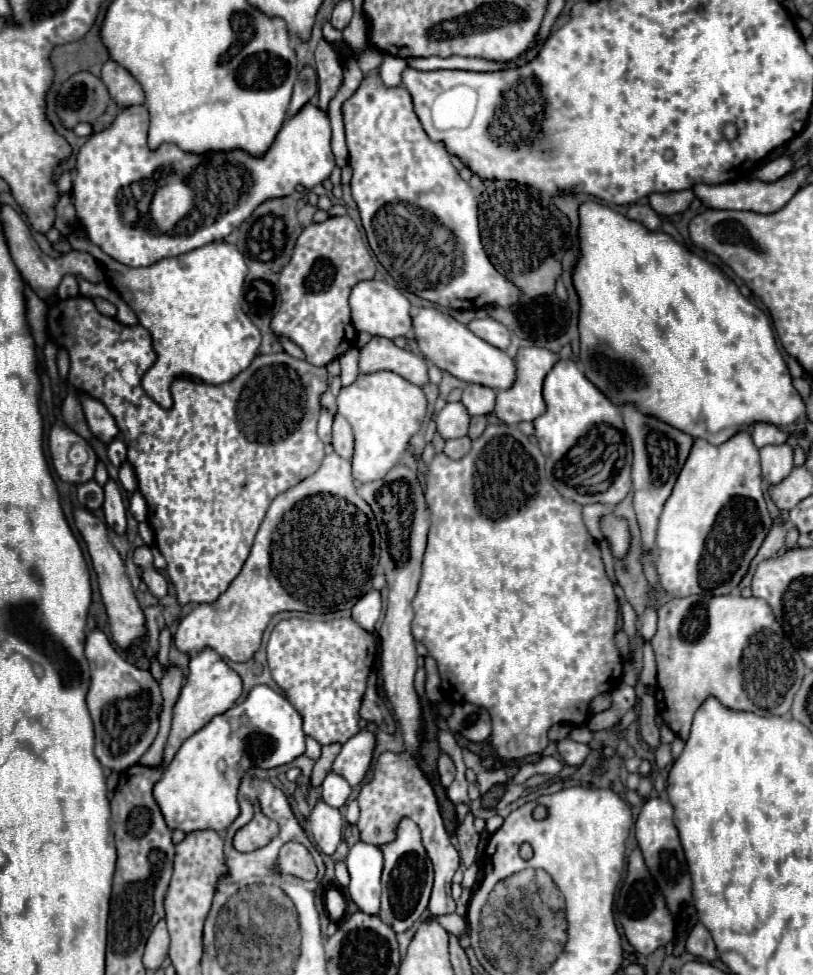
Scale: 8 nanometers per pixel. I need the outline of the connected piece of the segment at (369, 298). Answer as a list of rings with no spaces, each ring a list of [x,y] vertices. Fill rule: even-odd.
[[[360,281],[352,287],[350,293],[350,311],[352,311],[352,325],[356,331],[366,331],[370,335],[380,335],[386,339],[402,337],[412,329],[412,317],[410,317],[410,301],[392,285],[386,281]]]

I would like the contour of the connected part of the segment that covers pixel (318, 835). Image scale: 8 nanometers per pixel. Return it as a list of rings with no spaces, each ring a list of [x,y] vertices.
[[[318,799],[316,807],[310,813],[310,829],[316,847],[332,855],[342,839],[342,815],[338,809],[332,809],[328,803]]]

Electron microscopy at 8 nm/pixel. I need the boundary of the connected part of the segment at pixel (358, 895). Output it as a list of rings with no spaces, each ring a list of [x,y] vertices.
[[[358,841],[346,857],[350,871],[348,893],[362,913],[378,915],[380,911],[380,873],[382,873],[382,851],[376,845]]]

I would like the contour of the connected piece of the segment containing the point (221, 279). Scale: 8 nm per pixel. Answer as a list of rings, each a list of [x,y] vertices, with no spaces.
[[[76,229],[70,235],[70,243],[76,251],[90,253],[104,265],[110,285],[120,293],[124,303],[134,309],[140,325],[150,331],[158,361],[144,375],[142,387],[160,407],[172,407],[170,383],[176,377],[192,375],[188,379],[220,385],[246,369],[258,353],[260,331],[241,307],[248,267],[234,243],[208,243],[180,257],[164,257],[148,267],[118,263],[94,245],[84,229]]]

